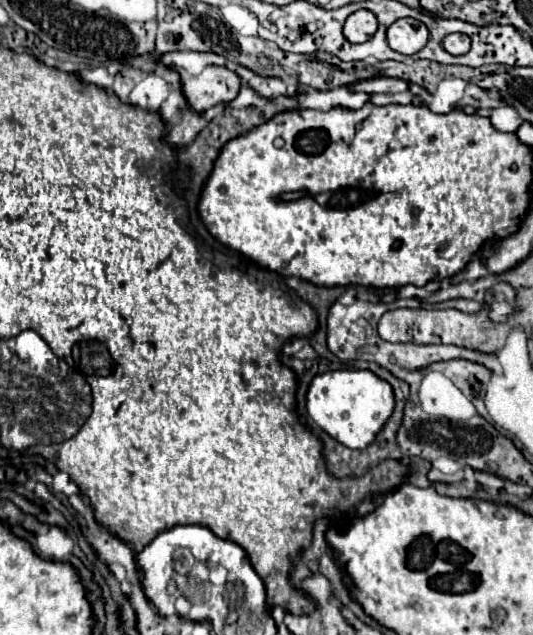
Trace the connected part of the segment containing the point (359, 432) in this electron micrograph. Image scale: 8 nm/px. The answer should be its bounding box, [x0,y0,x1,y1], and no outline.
[307,371,395,449]

